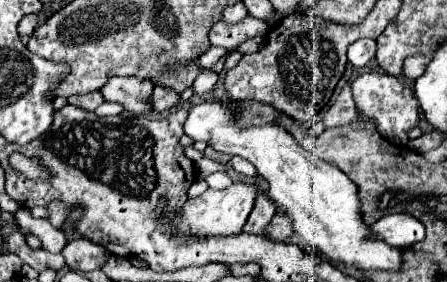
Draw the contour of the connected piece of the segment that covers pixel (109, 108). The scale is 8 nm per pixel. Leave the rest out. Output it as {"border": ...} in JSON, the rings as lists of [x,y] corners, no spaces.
{"border":[[[103,102],[97,110],[95,110],[95,114],[99,114],[99,116],[117,116],[117,114],[121,114],[123,112],[123,106],[121,104],[113,104],[113,102]]]}

